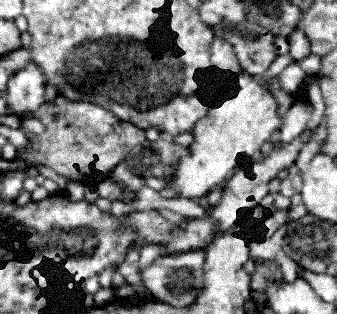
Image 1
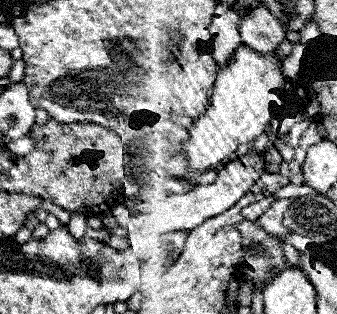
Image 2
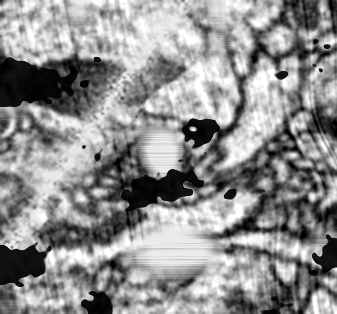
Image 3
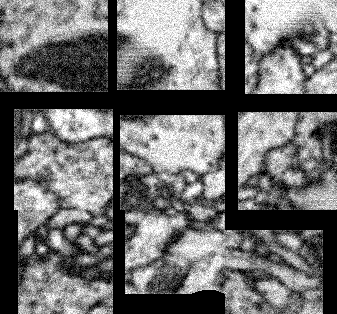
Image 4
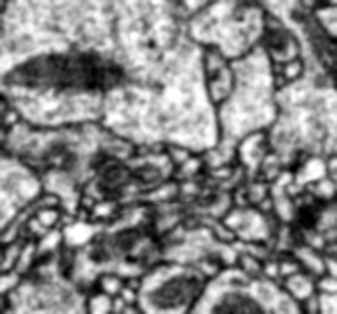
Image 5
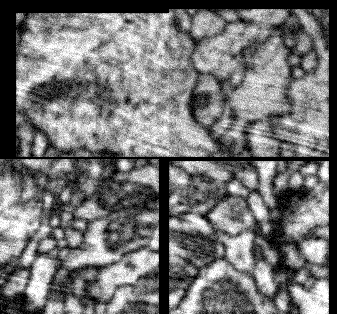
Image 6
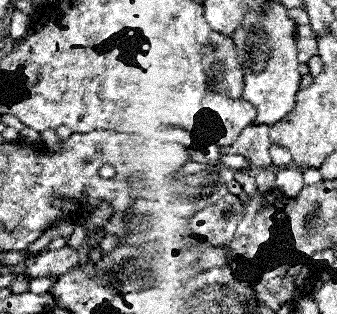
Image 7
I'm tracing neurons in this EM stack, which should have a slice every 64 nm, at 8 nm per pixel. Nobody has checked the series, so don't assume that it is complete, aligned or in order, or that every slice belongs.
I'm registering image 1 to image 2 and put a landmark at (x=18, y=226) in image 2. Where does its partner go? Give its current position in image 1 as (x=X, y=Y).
(x=17, y=196)

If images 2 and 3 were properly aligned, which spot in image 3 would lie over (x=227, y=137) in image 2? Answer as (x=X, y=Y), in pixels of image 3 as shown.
(x=247, y=141)

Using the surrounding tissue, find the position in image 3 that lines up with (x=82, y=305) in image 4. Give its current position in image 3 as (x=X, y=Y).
(x=81, y=275)

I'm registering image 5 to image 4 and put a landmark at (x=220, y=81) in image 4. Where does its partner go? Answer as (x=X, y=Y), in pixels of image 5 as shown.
(x=210, y=88)

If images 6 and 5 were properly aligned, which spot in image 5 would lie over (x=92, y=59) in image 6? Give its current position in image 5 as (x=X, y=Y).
(x=62, y=43)

